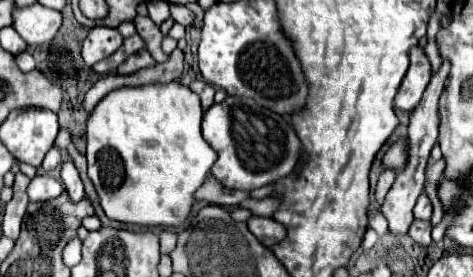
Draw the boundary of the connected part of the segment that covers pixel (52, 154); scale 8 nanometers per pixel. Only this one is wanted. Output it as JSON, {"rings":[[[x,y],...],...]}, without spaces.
{"rings":[[[52,147],[48,153],[46,153],[46,157],[44,157],[44,163],[42,163],[42,167],[46,169],[46,171],[50,171],[50,169],[54,169],[54,167],[58,167],[62,163],[62,157],[60,157],[60,151],[58,151],[58,147]]]}

